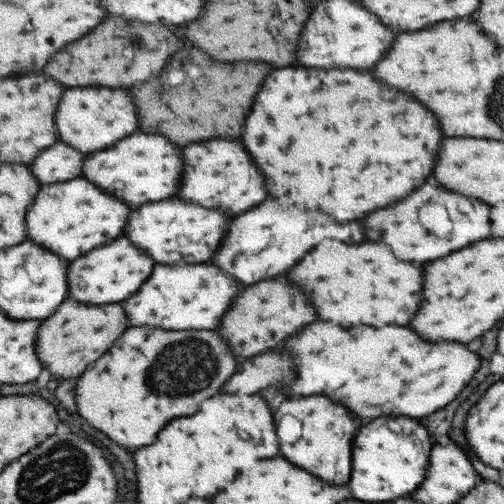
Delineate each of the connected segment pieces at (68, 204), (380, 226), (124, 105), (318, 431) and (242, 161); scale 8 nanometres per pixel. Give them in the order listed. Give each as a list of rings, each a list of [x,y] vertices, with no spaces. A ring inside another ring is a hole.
[[[84,177],[41,185],[32,206],[26,214],[26,238],[36,244],[50,248],[67,261],[73,261],[92,248],[100,248],[108,240],[116,240],[122,235],[132,206],[118,197],[110,195]]]
[[[430,178],[424,188],[420,186],[394,206],[372,212],[366,218],[366,226],[370,240],[386,242],[404,262],[424,262],[448,256],[450,252],[468,246],[468,242],[472,244],[482,238],[486,239],[492,232],[490,206],[486,202],[442,188],[434,178]]]
[[[72,87],[66,90],[54,112],[56,142],[68,143],[85,153],[114,146],[118,140],[138,131],[134,97],[128,87]]]
[[[306,396],[298,400],[285,399],[282,406],[278,404],[276,408],[280,408],[280,414],[274,412],[274,420],[278,426],[276,433],[279,437],[281,456],[326,483],[348,484],[353,468],[352,438],[354,430],[358,430],[358,418],[352,412],[348,412],[346,420],[346,406],[332,402],[326,396]]]
[[[239,138],[208,139],[200,143],[182,147],[184,174],[182,188],[178,188],[180,198],[188,198],[206,208],[222,208],[224,212],[244,212],[258,206],[268,198],[266,176],[258,170],[250,154],[244,150]]]

